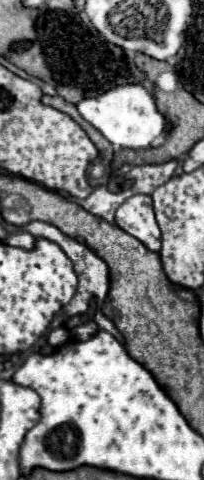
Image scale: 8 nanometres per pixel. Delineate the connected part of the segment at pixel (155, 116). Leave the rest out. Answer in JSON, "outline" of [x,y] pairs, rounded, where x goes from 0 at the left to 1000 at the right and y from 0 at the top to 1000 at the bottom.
{"outline":[[[613,173],[544,181],[505,198],[436,202],[377,215],[417,252],[436,252],[525,294],[623,310],[721,310],[770,285],[809,277],[809,244],[779,235],[740,190],[691,173]]]}

